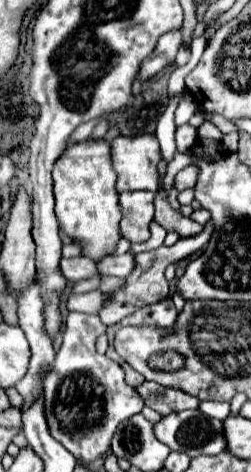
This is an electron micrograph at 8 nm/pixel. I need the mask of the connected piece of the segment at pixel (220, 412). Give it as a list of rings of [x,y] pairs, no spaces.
[[[201,402],[199,410],[205,412],[207,416],[225,420],[229,416],[229,402]]]

